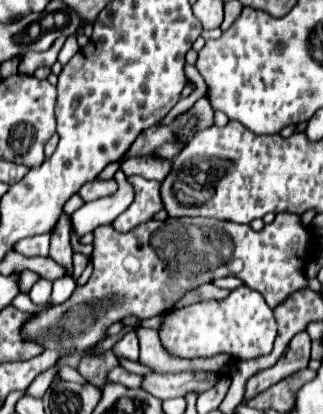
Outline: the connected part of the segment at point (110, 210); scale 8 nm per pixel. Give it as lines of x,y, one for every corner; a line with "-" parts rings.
121,170
115,172
119,188
115,194
83,204
75,212
75,234
81,240
85,234
93,232
97,226
111,224
121,212
125,212
133,200
133,188
127,184
126,176

